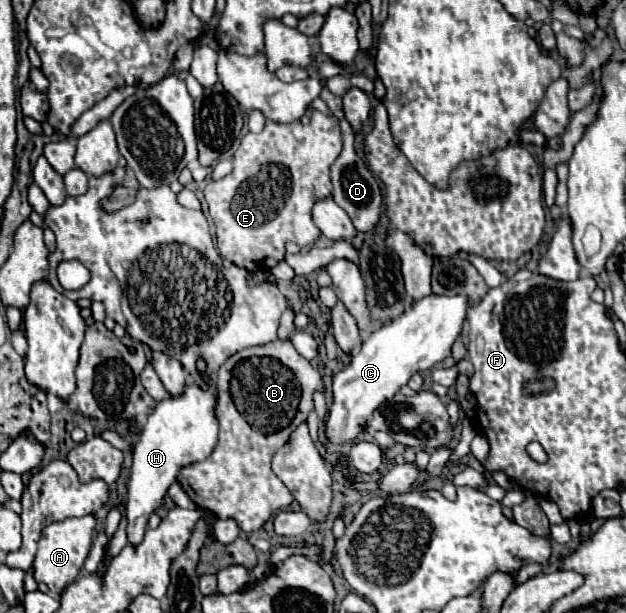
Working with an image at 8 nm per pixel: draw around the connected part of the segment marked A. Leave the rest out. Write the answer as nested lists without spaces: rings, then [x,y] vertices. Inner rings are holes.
[[[82,516],[82,518],[68,518],[62,522],[52,522],[42,530],[42,536],[38,540],[38,552],[34,560],[34,576],[38,582],[44,582],[54,596],[60,596],[62,590],[72,584],[80,568],[90,552],[92,538],[96,532],[96,516]]]

